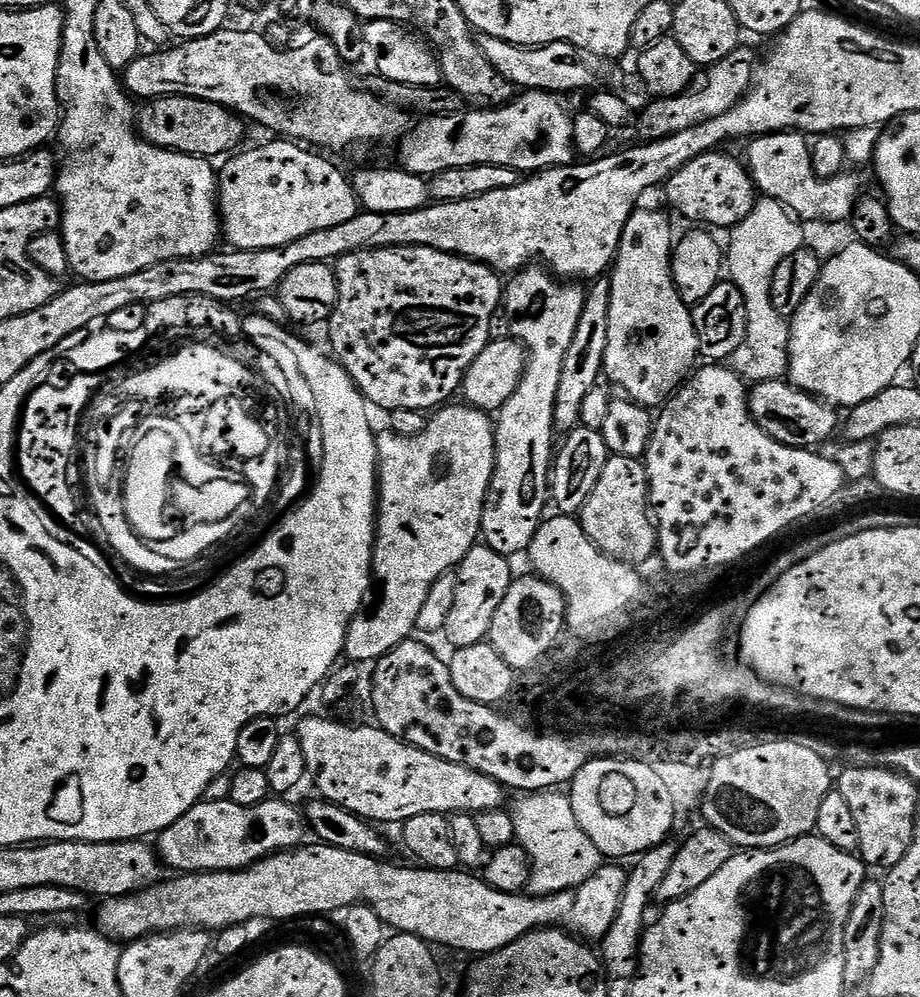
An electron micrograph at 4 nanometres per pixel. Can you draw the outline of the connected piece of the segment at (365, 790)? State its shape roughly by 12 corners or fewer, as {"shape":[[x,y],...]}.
{"shape":[[379,726],[298,735],[328,803],[396,826],[505,807],[498,781]]}

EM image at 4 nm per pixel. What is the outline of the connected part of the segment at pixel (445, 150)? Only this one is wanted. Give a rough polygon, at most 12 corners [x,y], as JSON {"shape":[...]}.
{"shape":[[551,92],[421,119],[399,167],[535,174],[573,163]]}

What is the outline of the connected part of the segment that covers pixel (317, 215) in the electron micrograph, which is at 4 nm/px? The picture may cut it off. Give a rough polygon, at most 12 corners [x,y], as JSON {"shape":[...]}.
{"shape":[[287,138],[219,169],[233,249],[350,222],[356,191]]}

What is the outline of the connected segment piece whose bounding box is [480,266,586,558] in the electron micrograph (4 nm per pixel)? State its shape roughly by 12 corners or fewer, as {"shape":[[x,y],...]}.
{"shape":[[543,266],[502,292],[524,345],[494,420],[483,543],[527,553],[550,504],[554,402],[585,289]]}

